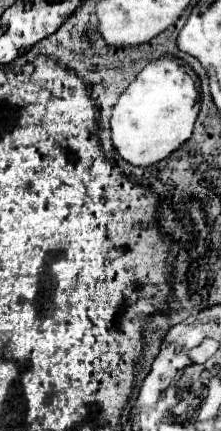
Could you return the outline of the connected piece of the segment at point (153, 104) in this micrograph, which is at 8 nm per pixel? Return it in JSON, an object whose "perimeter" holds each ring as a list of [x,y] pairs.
{"perimeter":[[[164,55],[148,63],[118,95],[110,117],[112,145],[130,165],[154,165],[166,159],[192,135],[194,121],[200,111],[200,93],[194,77],[186,69],[190,69],[190,65],[180,57]]]}

